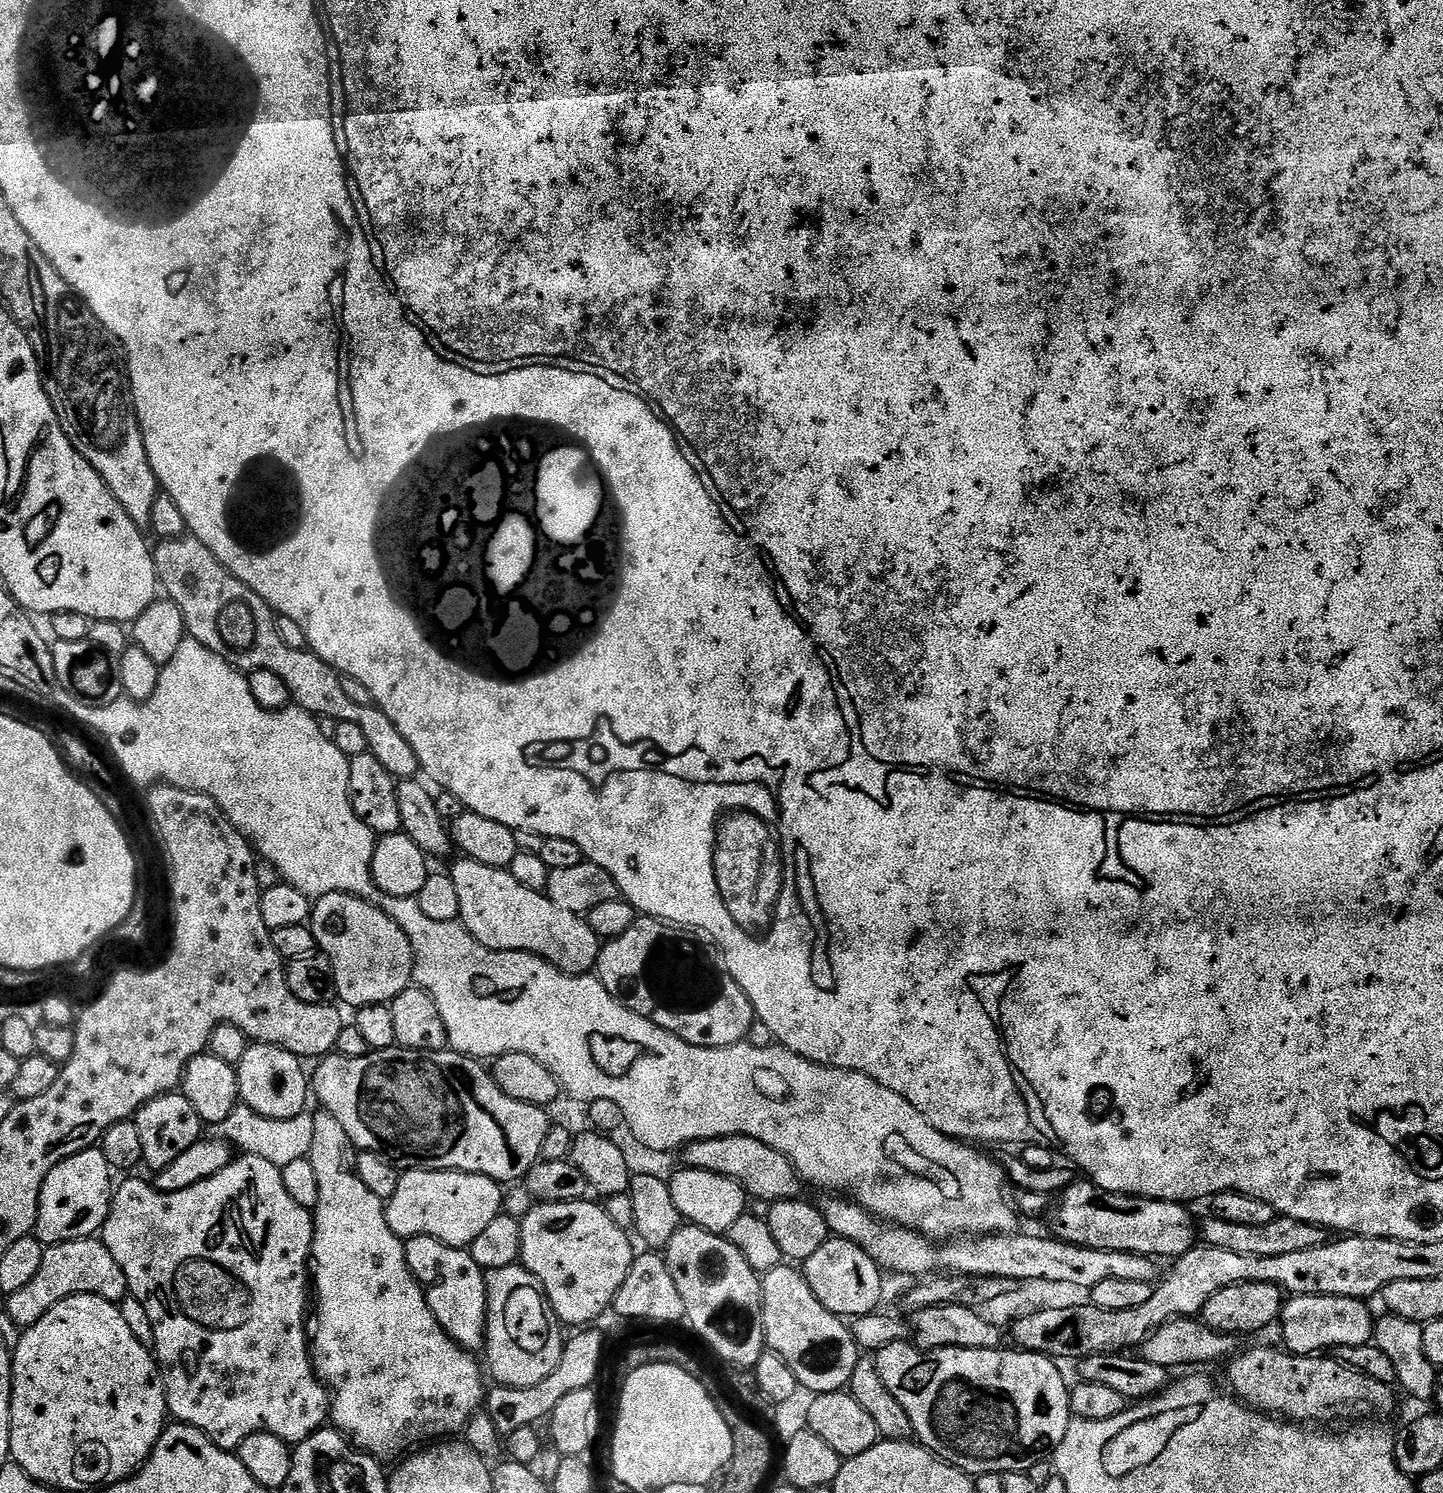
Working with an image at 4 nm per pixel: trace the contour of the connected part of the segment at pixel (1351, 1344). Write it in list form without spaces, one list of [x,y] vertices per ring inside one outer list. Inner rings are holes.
[[[1292,1296],[1281,1307],[1278,1329],[1284,1335],[1283,1347],[1293,1356],[1314,1356],[1337,1348],[1362,1348],[1371,1345],[1374,1340],[1374,1315],[1365,1301],[1337,1296]]]

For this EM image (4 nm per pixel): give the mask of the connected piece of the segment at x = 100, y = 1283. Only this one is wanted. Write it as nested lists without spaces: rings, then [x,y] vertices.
[[[89,1238],[45,1247],[38,1274],[34,1274],[33,1280],[22,1286],[22,1290],[7,1297],[8,1316],[17,1324],[17,1329],[23,1330],[38,1322],[38,1318],[58,1306],[58,1302],[78,1294],[94,1294],[113,1302],[119,1302],[129,1295],[126,1274],[122,1266],[114,1262],[114,1254],[110,1254],[103,1239]]]

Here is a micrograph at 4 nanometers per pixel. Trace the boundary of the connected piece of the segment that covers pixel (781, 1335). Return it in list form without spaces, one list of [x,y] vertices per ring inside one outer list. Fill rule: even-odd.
[[[781,1266],[763,1273],[760,1285],[760,1320],[764,1324],[764,1343],[767,1351],[778,1354],[786,1366],[794,1372],[794,1378],[801,1389],[812,1394],[838,1392],[847,1389],[852,1382],[854,1366],[862,1359],[852,1337],[849,1325],[834,1315],[814,1298],[812,1291],[799,1271]]]

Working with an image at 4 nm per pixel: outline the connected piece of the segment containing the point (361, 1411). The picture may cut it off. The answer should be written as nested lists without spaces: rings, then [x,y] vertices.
[[[323,1110],[317,1111],[317,1113],[312,1116],[314,1142],[307,1154],[307,1159],[311,1160],[314,1166],[314,1174],[318,1178],[318,1202],[314,1209],[312,1254],[310,1257],[310,1264],[314,1269],[314,1315],[310,1320],[312,1369],[316,1372],[317,1379],[330,1393],[330,1420],[336,1431],[347,1436],[355,1447],[368,1453],[376,1460],[381,1462],[394,1460],[393,1462],[396,1462],[429,1442],[440,1442],[445,1438],[455,1437],[452,1436],[455,1432],[456,1435],[463,1433],[468,1423],[472,1421],[472,1417],[481,1411],[486,1400],[486,1387],[484,1388],[484,1380],[480,1377],[480,1368],[471,1357],[473,1355],[461,1348],[459,1344],[455,1344],[445,1334],[442,1326],[428,1308],[428,1300],[424,1296],[423,1288],[416,1281],[414,1273],[408,1269],[408,1259],[404,1253],[405,1241],[401,1237],[395,1236],[390,1230],[388,1219],[384,1213],[385,1201],[380,1200],[378,1194],[370,1194],[370,1190],[366,1190],[366,1186],[362,1183],[362,1178],[358,1178],[356,1173],[357,1149],[353,1148],[350,1138],[342,1130],[342,1126],[339,1125],[336,1118]]]

